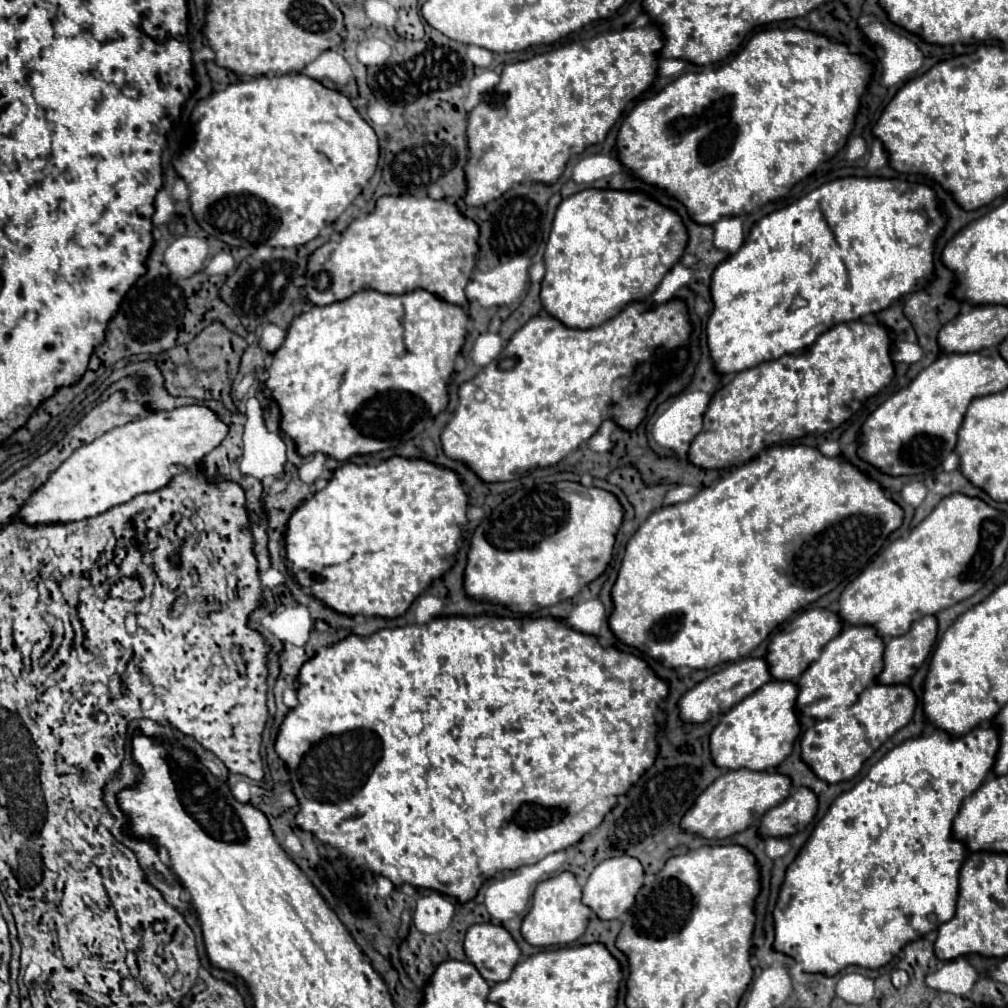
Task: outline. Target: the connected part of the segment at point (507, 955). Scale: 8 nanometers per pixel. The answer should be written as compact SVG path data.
M479 923L467 929L465 955L489 983L497 983L509 979L519 963L521 949L505 927Z

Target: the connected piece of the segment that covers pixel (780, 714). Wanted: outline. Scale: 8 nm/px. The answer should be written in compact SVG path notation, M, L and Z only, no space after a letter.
M769 681L733 709L729 709L711 733L713 761L721 769L753 769L769 771L777 769L781 761L793 751L795 739L801 733L797 711L799 687L793 681Z

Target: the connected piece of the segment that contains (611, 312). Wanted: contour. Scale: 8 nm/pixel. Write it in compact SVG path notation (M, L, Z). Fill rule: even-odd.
M583 189L561 201L545 249L545 277L541 283L541 303L545 311L571 329L591 329L615 317L633 301L653 297L667 271L681 259L687 247L687 227L677 211L661 205L643 191Z

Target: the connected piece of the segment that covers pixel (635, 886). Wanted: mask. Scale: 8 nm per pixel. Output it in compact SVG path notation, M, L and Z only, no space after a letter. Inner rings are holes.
M621 855L621 857L611 857L601 861L593 873L589 875L585 887L583 887L583 901L585 905L589 905L601 919L617 919L621 917L625 911L629 911L629 907L635 901L637 891L641 889L645 879L645 871L639 859L629 857L629 855Z

